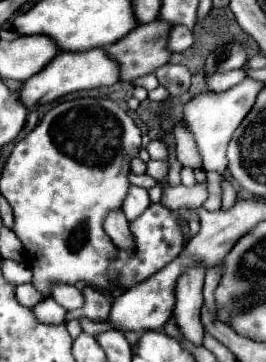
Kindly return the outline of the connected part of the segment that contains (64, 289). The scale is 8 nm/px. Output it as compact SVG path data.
M55 283L51 288L51 297L65 309L73 311L83 307L83 293L75 285Z

